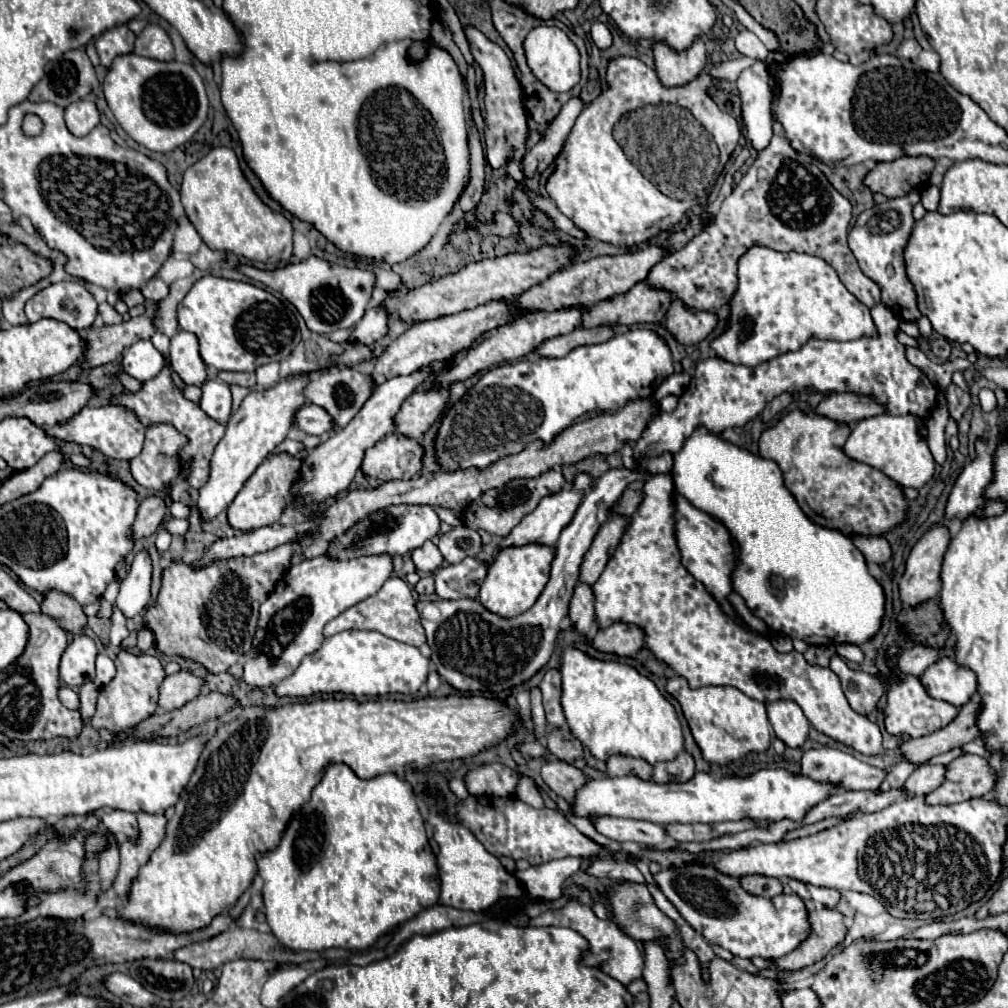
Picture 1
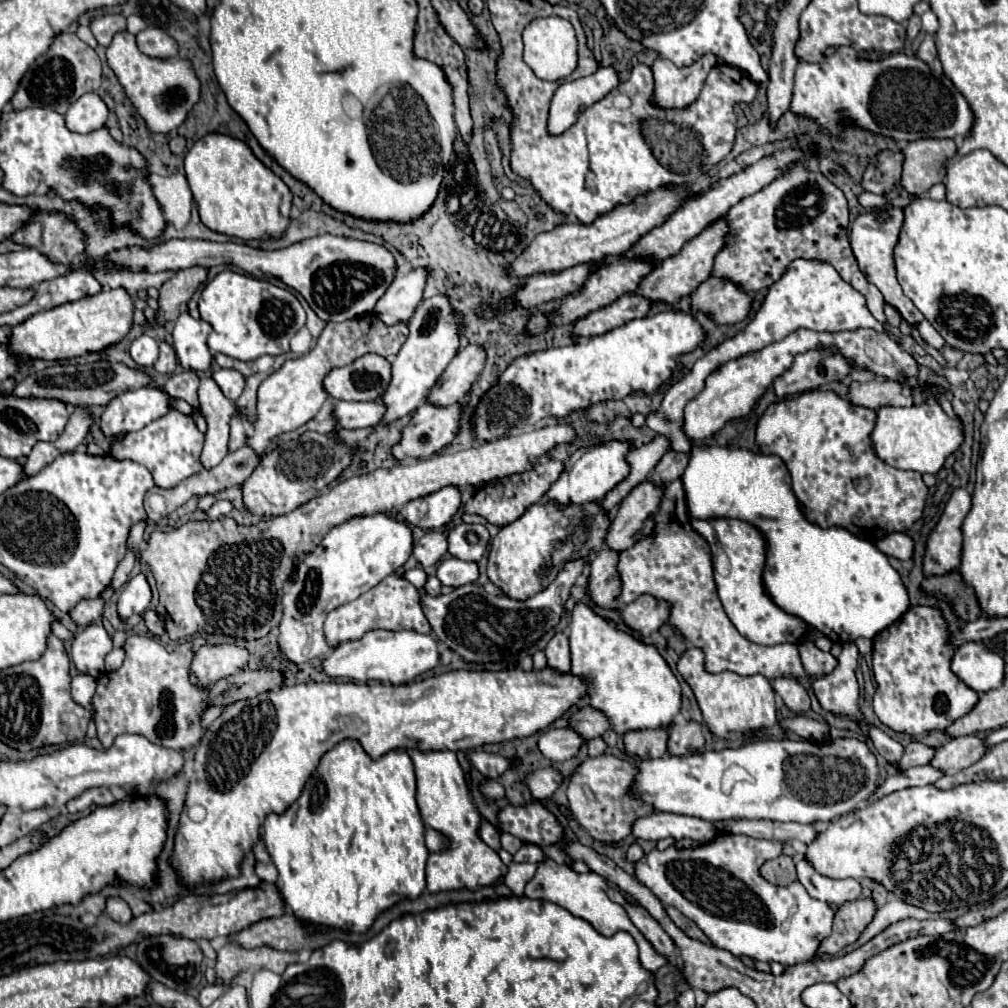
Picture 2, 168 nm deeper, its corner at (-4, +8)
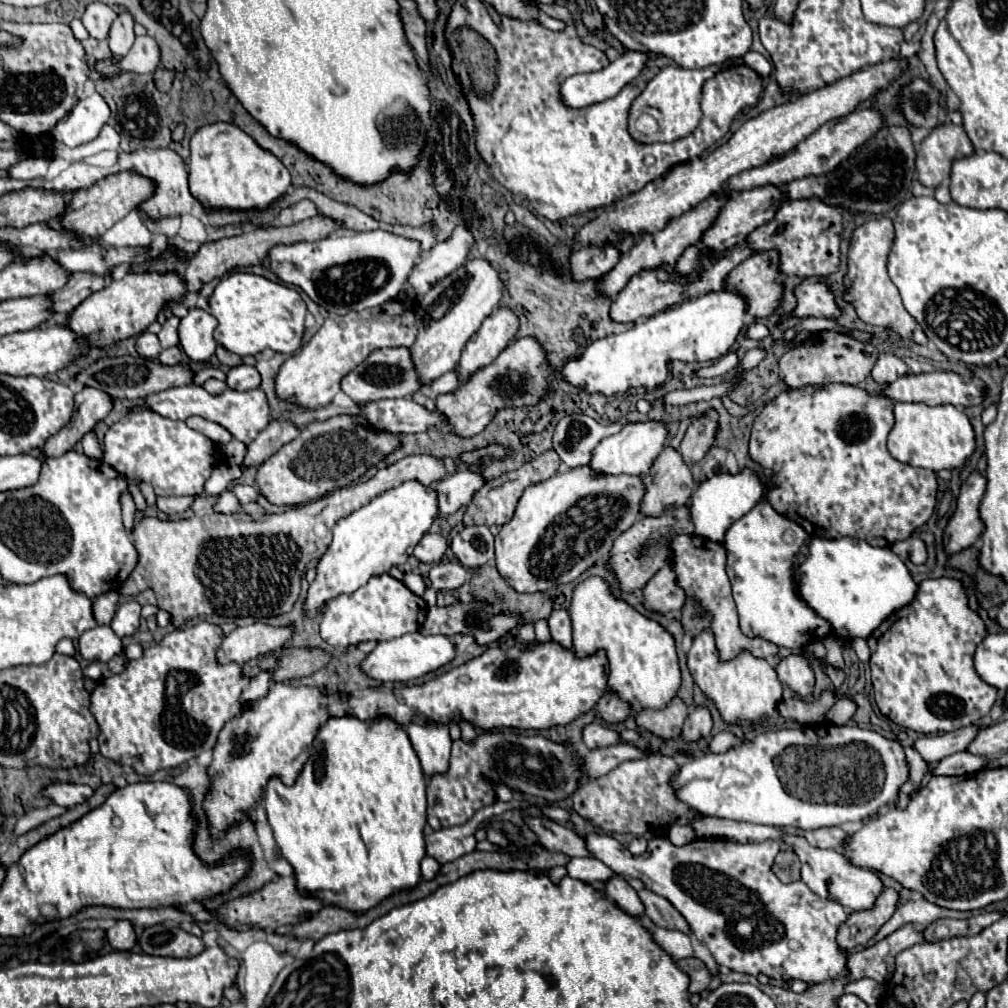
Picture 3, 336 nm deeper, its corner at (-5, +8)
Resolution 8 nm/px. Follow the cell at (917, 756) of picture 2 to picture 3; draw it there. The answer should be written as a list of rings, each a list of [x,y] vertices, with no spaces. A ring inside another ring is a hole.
[[[969,725],[951,733],[943,733],[943,735],[929,735],[929,737],[919,737],[917,739],[917,751],[921,753],[921,757],[929,763],[929,761],[939,761],[947,755],[953,755],[957,751],[963,751],[969,747],[969,743],[975,739],[979,727]]]

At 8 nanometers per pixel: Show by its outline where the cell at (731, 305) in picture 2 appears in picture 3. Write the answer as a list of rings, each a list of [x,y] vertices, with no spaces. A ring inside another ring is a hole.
[[[759,251],[735,267],[727,283],[747,299],[747,313],[761,319],[779,307],[785,291],[779,275],[779,251]]]

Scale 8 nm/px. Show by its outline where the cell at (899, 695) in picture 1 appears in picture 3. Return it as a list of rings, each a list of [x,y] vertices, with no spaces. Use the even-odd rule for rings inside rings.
[[[925,579],[919,585],[915,599],[891,613],[869,637],[871,649],[871,679],[873,679],[873,697],[879,711],[889,717],[893,723],[913,729],[923,735],[947,733],[967,725],[973,725],[989,713],[997,701],[997,687],[987,685],[973,667],[973,655],[977,645],[985,639],[985,621],[979,613],[969,609],[969,599],[965,595],[963,583],[959,579]]]

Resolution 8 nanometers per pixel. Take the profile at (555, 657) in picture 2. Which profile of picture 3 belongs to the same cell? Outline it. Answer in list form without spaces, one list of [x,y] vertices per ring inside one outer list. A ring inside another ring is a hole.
[[[553,609],[549,615],[549,629],[551,639],[559,645],[571,649],[571,619],[565,609]]]

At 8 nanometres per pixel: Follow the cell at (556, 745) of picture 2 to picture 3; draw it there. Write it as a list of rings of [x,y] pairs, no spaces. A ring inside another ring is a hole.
[[[591,723],[583,729],[583,739],[587,743],[589,749],[597,749],[597,747],[609,747],[609,745],[617,745],[621,743],[621,735],[619,731],[603,725],[603,723]]]

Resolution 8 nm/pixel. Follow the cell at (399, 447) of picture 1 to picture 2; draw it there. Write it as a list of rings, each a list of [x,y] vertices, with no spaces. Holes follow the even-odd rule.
[[[430,403],[420,405],[414,413],[410,423],[402,429],[400,441],[392,447],[392,455],[406,463],[410,459],[428,459],[434,453],[440,453],[458,433],[458,419],[460,419],[460,405],[450,405],[450,407],[434,407]]]

